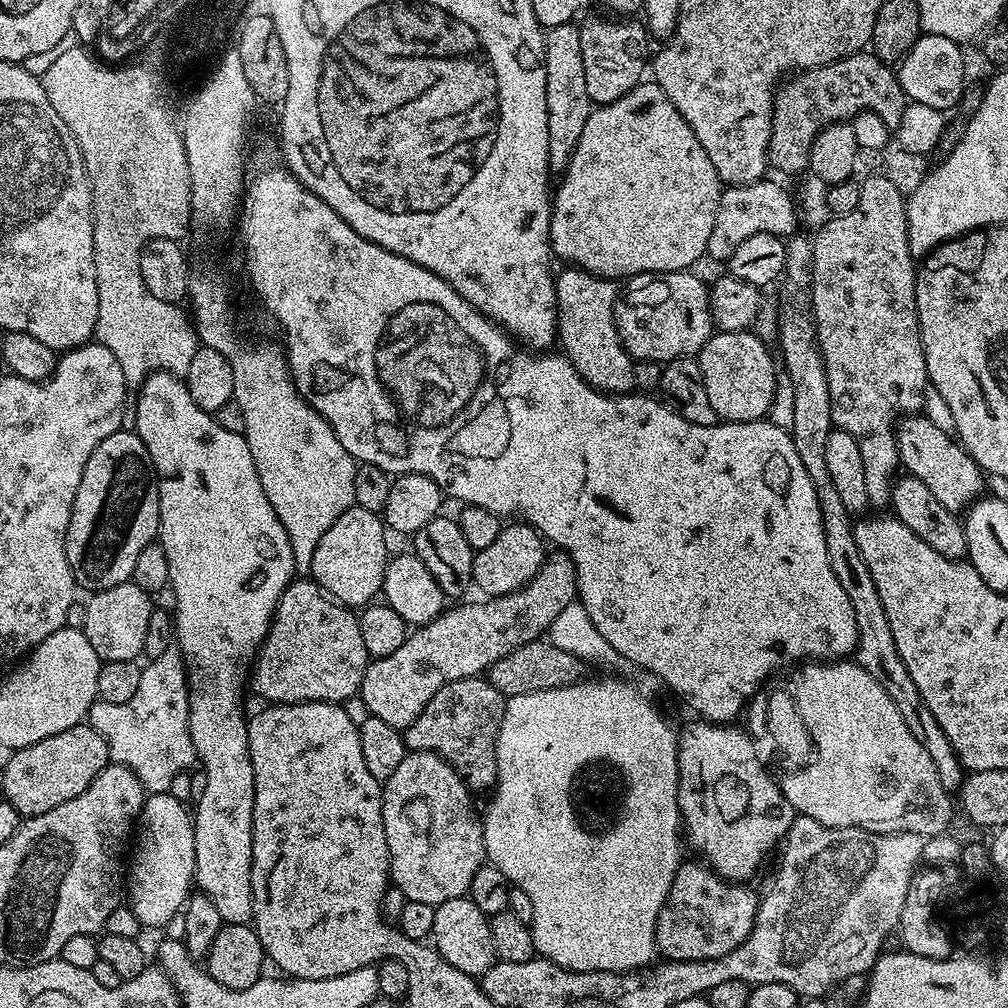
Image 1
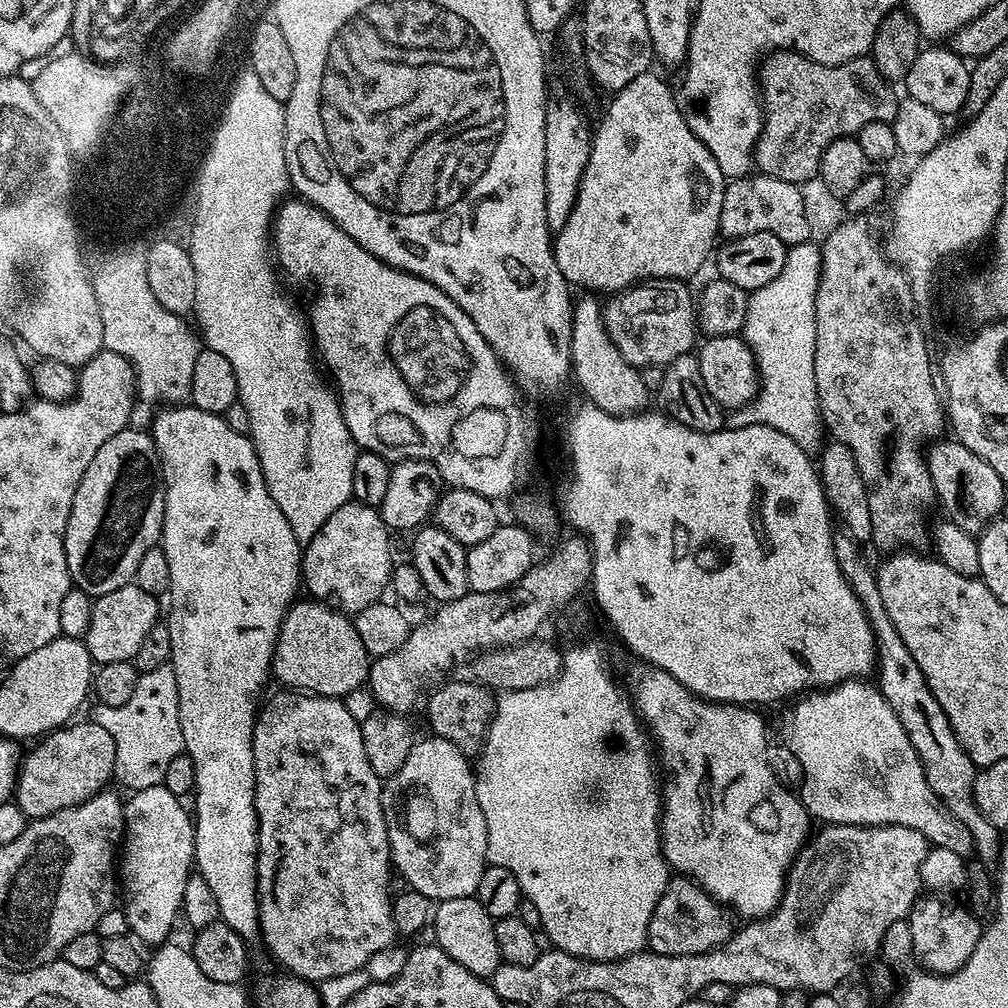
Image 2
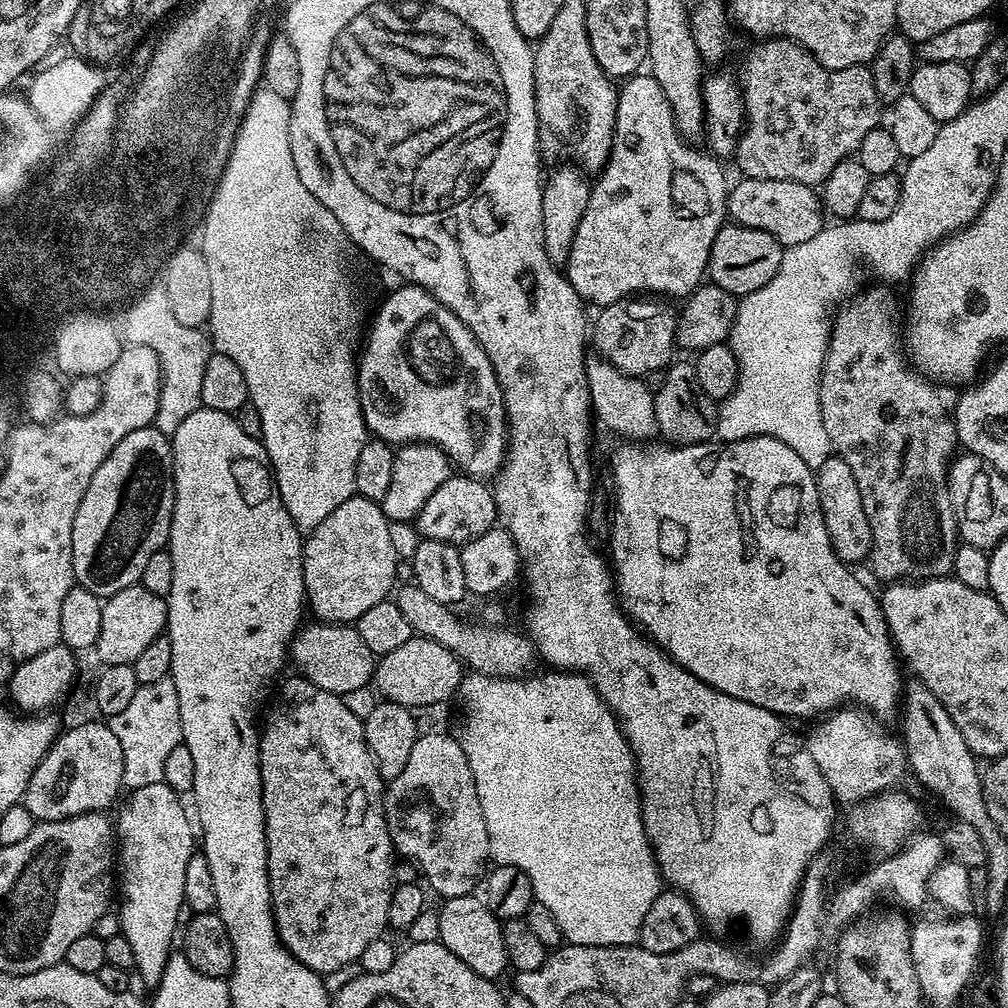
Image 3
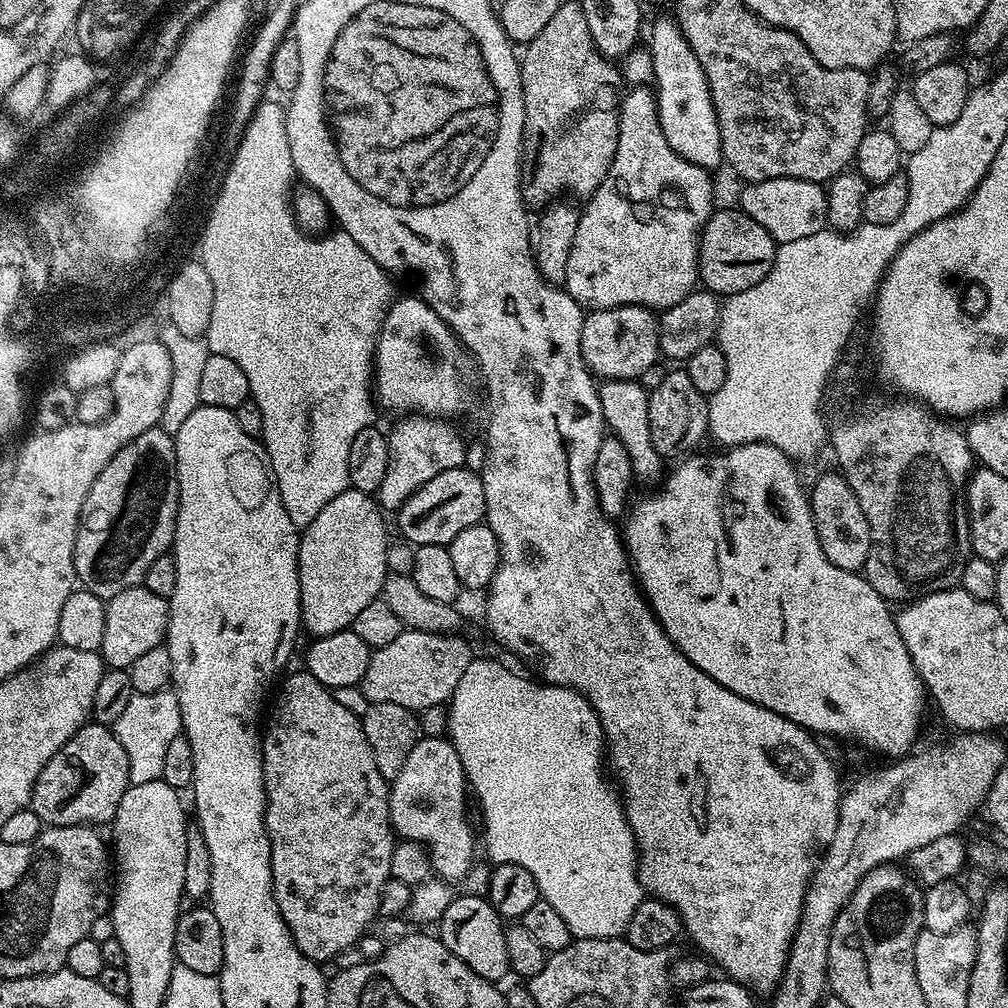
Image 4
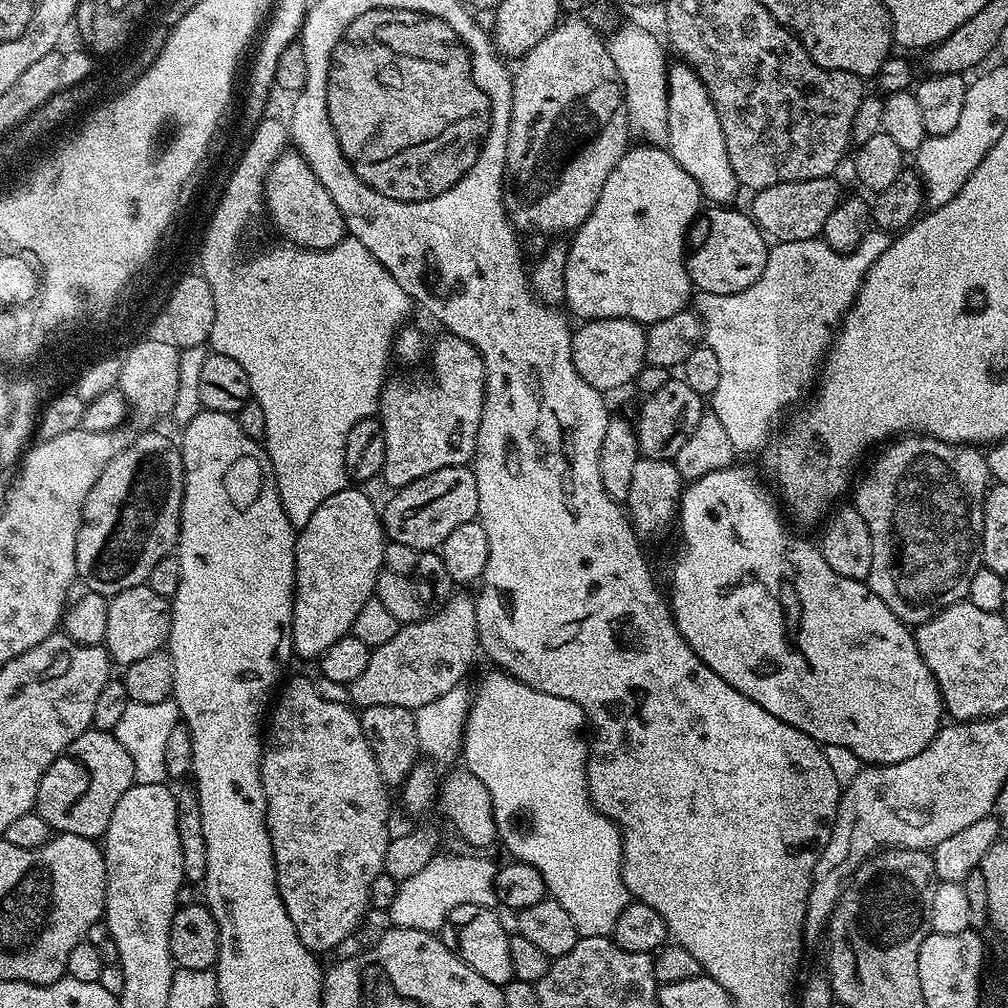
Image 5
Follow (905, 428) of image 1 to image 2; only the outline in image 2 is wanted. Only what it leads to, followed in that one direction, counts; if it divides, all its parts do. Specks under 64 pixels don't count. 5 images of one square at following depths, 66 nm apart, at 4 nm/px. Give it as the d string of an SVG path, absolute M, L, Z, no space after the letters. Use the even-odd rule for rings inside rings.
M940 438L927 449L926 459L936 500L944 503L947 519L953 520L962 530L979 534L1005 511L1006 485L990 462L978 458L974 450L962 446L955 438Z

